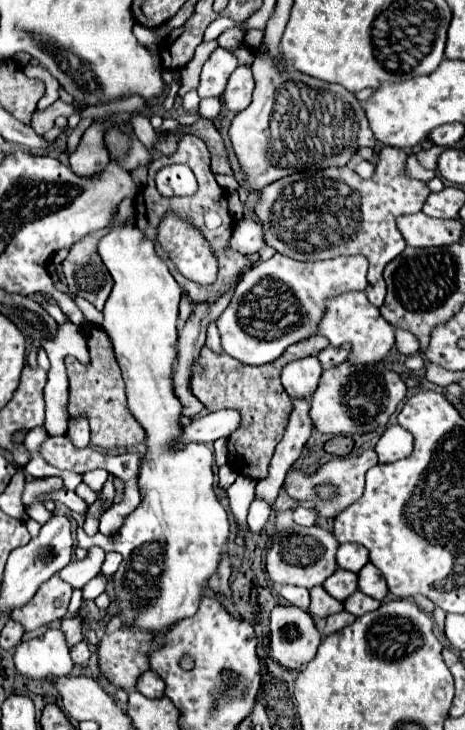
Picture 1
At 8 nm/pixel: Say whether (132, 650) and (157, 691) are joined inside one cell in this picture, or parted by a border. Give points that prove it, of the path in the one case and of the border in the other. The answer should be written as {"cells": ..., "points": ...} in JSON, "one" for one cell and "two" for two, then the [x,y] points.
{"cells":"two","points":[[135,690],[135,683],[137,683],[137,679],[139,679],[141,673],[148,671],[150,668]]}

